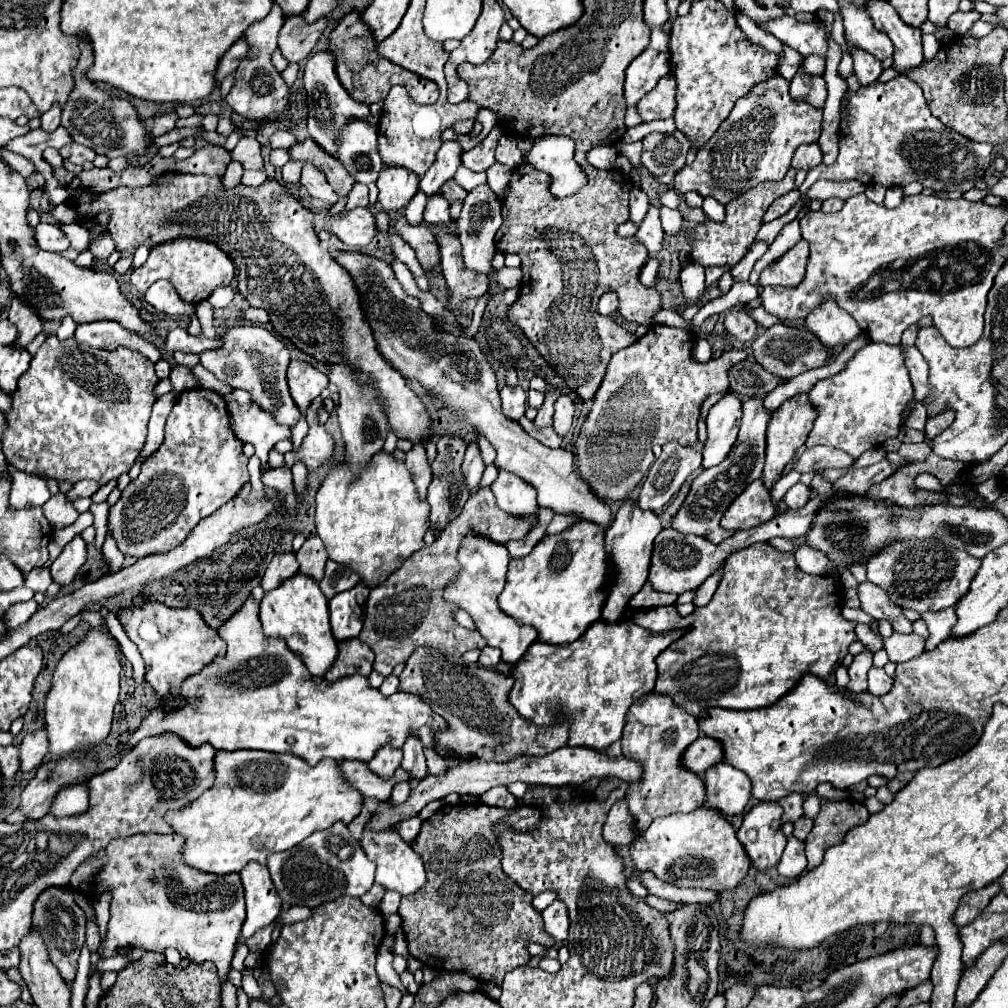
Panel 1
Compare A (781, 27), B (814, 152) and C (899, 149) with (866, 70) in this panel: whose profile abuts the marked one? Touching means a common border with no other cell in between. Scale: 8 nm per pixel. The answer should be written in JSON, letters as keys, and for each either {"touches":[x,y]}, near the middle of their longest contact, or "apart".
{"A":"apart","B":"apart","C":{"touches":[869,83]}}

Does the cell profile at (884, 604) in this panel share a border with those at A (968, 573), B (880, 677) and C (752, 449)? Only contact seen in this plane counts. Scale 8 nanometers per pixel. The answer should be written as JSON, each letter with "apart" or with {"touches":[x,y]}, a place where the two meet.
{"A":{"touches":[886,593]},"B":"apart","C":"apart"}

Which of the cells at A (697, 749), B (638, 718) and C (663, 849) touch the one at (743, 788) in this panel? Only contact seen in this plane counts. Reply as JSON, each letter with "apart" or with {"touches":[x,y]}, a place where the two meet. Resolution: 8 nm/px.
{"A":{"touches":[712,766]},"B":{"touches":[704,789]},"C":{"touches":[715,809]}}

